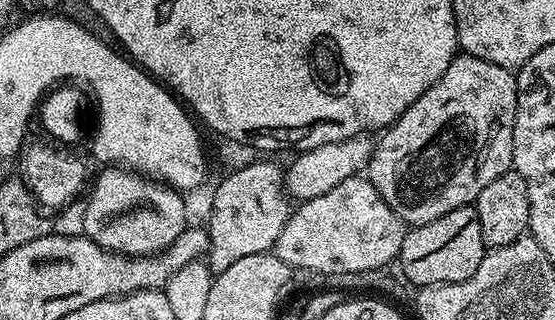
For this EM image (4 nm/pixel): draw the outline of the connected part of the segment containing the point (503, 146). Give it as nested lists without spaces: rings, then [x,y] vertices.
[[[458,55],[450,63],[450,67],[446,67],[446,71],[442,71],[442,75],[437,81],[417,101],[410,103],[408,110],[393,125],[388,126],[379,134],[380,141],[378,137],[372,151],[372,157],[368,161],[366,170],[368,182],[376,188],[378,195],[382,195],[384,202],[400,216],[405,226],[415,227],[426,223],[434,223],[434,219],[442,219],[442,215],[446,215],[458,207],[475,203],[478,195],[482,195],[482,187],[488,186],[492,180],[498,179],[498,175],[512,169],[512,140],[514,139],[515,118],[516,79],[513,70],[506,69],[498,63],[490,63],[486,59]]]

